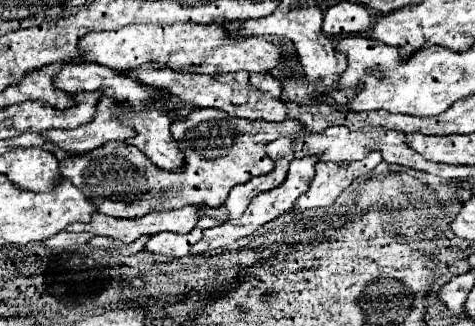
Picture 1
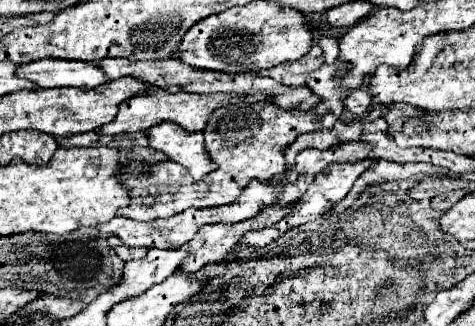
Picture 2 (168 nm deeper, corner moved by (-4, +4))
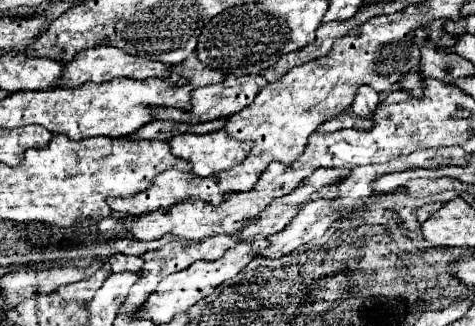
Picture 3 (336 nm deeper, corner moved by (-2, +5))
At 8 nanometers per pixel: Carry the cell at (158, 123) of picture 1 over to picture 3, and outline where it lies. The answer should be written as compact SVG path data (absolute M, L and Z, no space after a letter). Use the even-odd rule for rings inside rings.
M216 130L210 134L176 134L168 140L170 150L192 164L192 172L198 176L210 176L234 168L250 152L250 142L238 142Z

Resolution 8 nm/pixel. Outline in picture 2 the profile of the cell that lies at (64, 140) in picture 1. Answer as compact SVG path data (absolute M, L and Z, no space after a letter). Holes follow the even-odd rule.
M152 87L150 93L142 93L136 97L126 99L120 105L120 111L116 115L116 119L108 125L104 125L102 129L98 129L98 133L102 135L118 135L118 133L134 133L134 131L146 131L150 127L154 127L156 123L164 123L164 121L172 121L178 123L180 127L184 127L186 131L202 131L212 115L214 109L220 109L228 103L234 103L234 95L194 95L194 93L168 93L162 91L158 87Z

